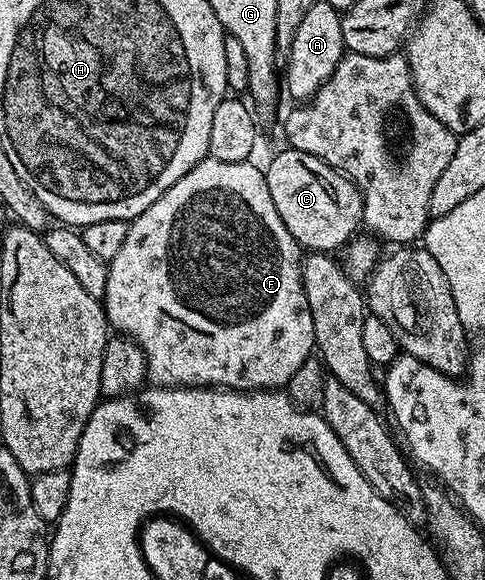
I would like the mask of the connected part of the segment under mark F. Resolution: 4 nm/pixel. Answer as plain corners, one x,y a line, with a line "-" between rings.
205,157
203,161
198,162
190,171
186,171
186,175
182,179
178,179
178,183
174,183
170,188
162,194
158,199
154,199
154,203
150,203
150,207
146,207
146,211
142,211
142,215
133,217
128,231
126,240
122,243
122,247
118,250
118,255
114,255
114,259
108,262
108,278
106,279
106,295
102,299
104,313
108,317
109,326
117,334
136,341
142,351
146,355
146,363
148,364
147,380
153,386
163,387
165,389
174,389
183,387
186,389
203,389
205,387
219,387
221,389
238,389
241,391
251,391
253,389
270,389
279,390
281,387
287,386
290,375
294,375
294,371
298,371
298,367
302,367
302,363
306,363
306,359
313,356
316,348
316,340
314,339
314,319
310,315
310,303
306,303
306,291
302,287
302,271
300,270
300,262
302,260
302,250
297,245
294,235
290,235
290,231
286,231
286,223
282,223
282,218
278,216
278,211
274,207
274,199
270,199
270,187
266,187
266,179
264,178
264,169
261,166
252,165
251,160
242,163
222,163
213,157

